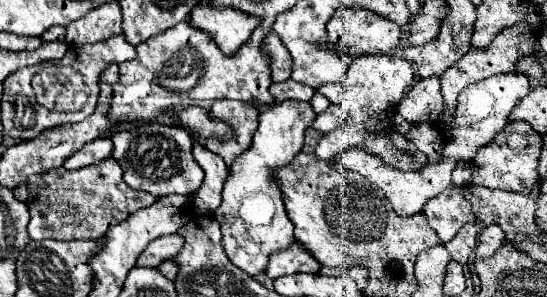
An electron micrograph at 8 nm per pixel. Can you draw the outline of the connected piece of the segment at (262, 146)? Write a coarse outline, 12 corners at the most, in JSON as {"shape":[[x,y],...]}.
{"shape":[[260,111],[230,167],[216,221],[228,259],[256,277],[290,247],[294,223],[272,177],[316,113]]}

